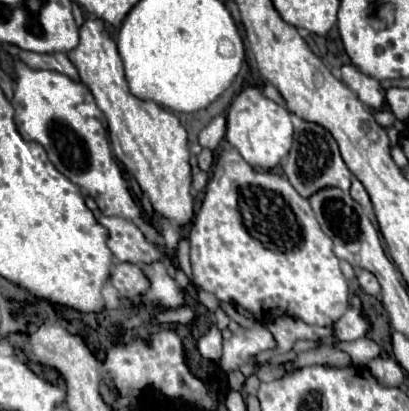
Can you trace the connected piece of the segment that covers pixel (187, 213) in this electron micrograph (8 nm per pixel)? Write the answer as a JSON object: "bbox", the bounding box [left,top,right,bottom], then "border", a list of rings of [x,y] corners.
{"bbox":[67,16,193,226],"border":[[[87,16],[79,28],[79,44],[67,52],[67,58],[79,70],[81,82],[93,92],[99,110],[109,124],[109,140],[119,162],[135,176],[143,194],[149,198],[153,210],[175,226],[187,226],[193,218],[191,194],[191,166],[187,150],[187,132],[177,116],[151,100],[139,100],[127,90],[123,78],[123,64],[117,54],[117,44],[105,32],[99,18]]]}

